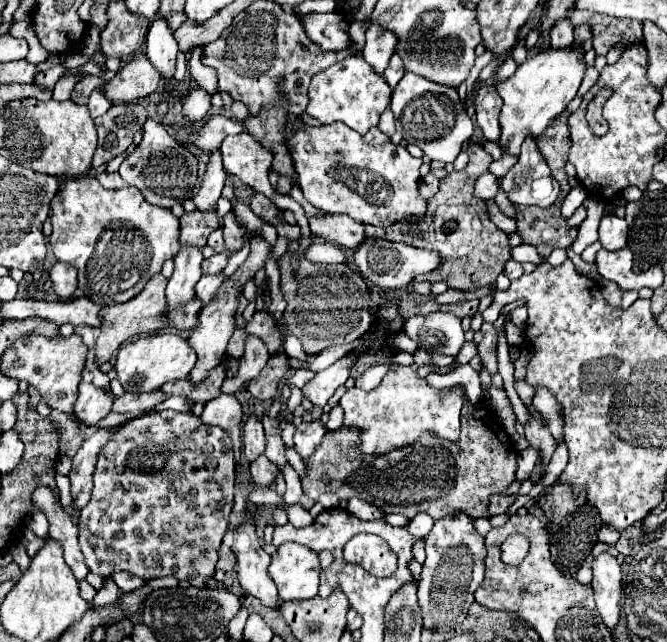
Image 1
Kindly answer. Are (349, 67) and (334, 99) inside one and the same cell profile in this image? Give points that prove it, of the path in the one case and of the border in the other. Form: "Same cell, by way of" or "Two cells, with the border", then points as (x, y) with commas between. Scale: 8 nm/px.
Same cell, by way of (343, 83)

